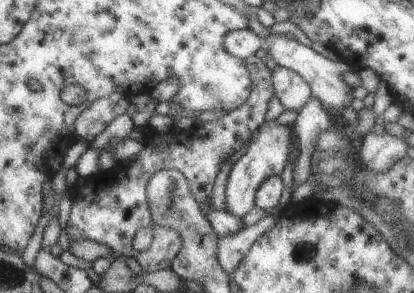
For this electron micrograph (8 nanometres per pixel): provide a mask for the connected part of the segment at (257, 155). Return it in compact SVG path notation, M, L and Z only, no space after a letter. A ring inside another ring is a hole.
M276 120L264 122L254 132L254 141L246 154L240 156L233 164L225 188L225 209L239 219L246 216L254 207L255 192L260 184L274 175L280 175L290 154L290 140L286 125L276 124Z

